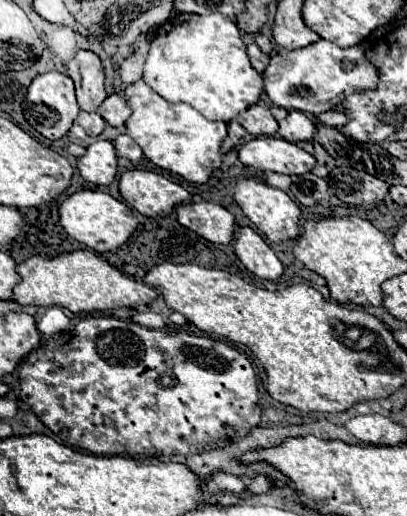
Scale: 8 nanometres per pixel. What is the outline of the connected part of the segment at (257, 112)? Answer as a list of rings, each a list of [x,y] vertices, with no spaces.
[[[253,105],[247,111],[243,111],[237,117],[239,125],[243,125],[251,135],[261,137],[261,135],[275,135],[279,123],[273,119],[271,109],[265,105]]]

